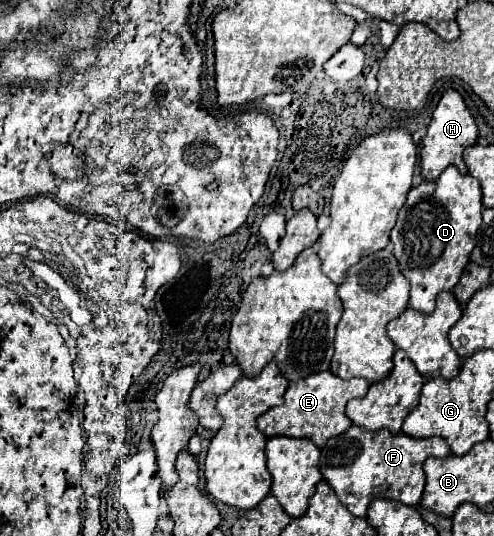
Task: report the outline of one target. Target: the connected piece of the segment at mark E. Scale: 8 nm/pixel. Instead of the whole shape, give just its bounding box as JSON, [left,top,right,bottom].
[257,371,369,447]

